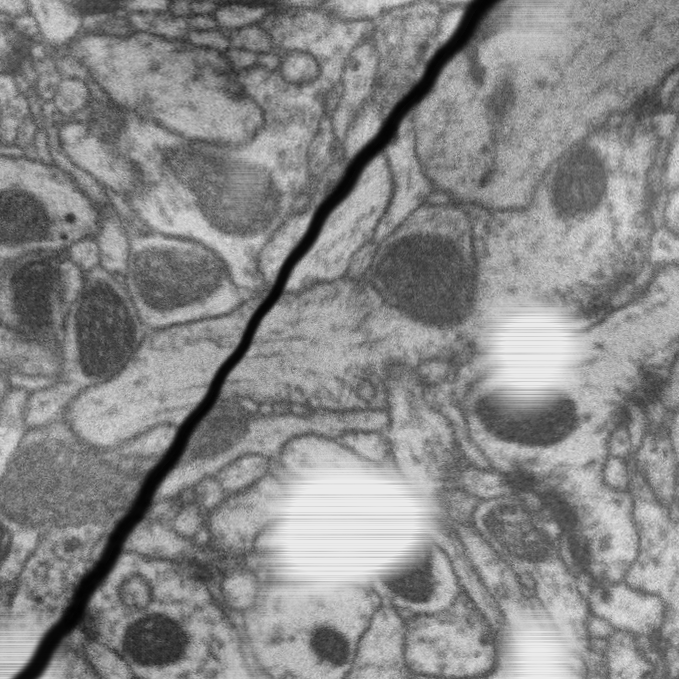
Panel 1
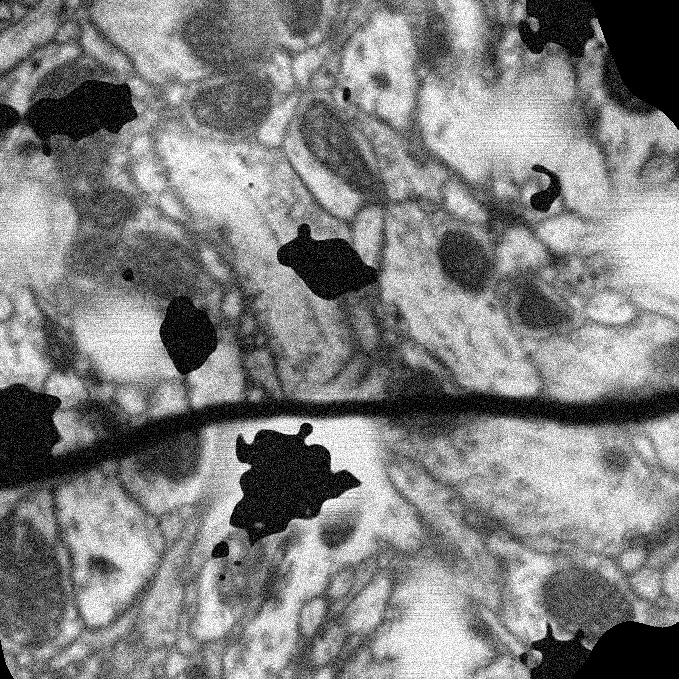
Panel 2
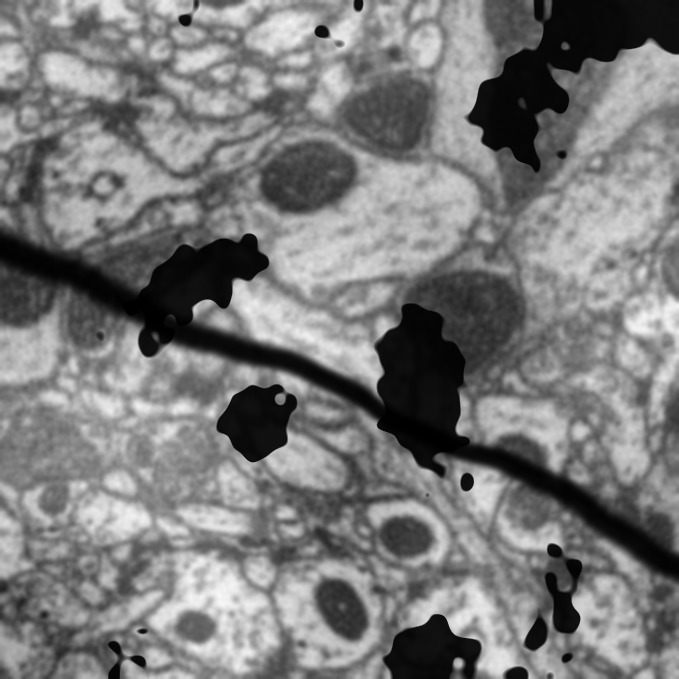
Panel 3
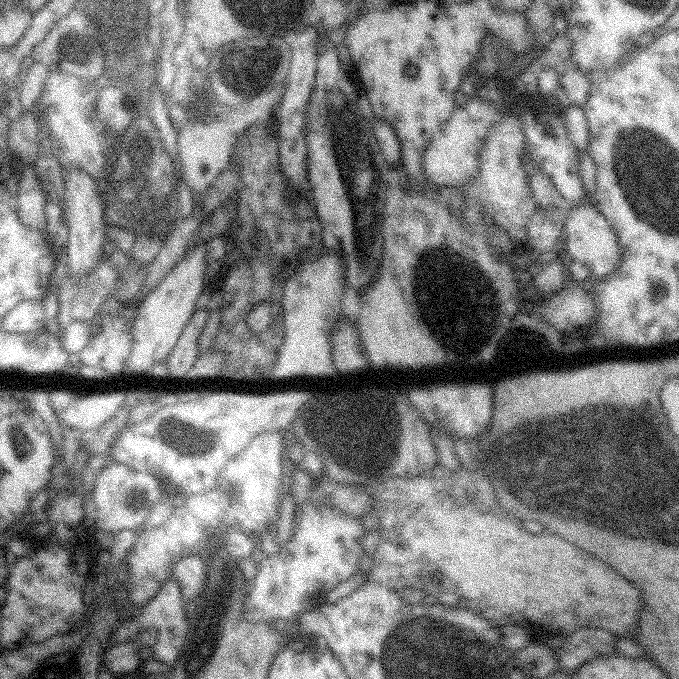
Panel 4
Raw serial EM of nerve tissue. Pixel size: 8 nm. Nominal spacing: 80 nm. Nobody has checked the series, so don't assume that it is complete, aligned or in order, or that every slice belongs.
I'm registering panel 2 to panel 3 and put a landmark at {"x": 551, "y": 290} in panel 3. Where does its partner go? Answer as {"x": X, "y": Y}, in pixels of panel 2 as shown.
{"x": 487, "y": 452}

